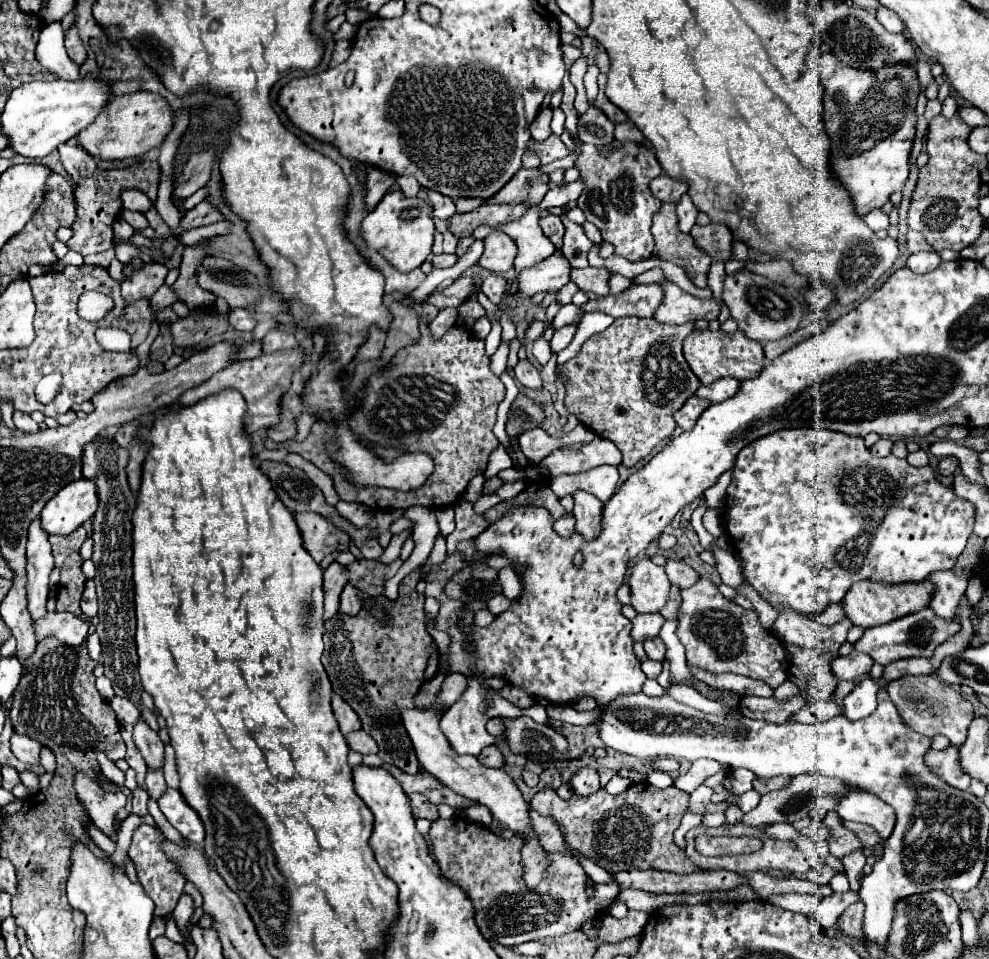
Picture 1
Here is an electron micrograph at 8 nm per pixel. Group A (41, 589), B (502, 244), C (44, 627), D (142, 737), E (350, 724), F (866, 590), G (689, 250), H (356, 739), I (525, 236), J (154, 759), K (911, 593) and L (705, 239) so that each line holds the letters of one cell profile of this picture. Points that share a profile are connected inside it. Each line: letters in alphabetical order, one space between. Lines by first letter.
A
B
C
D J
E
F K
G
H
I
L

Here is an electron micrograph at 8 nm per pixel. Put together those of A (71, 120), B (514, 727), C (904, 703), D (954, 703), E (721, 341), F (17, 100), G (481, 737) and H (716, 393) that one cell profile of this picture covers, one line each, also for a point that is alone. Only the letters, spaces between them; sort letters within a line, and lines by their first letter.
A F
B
C D
E
G
H

